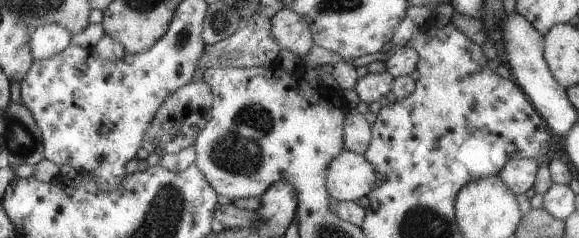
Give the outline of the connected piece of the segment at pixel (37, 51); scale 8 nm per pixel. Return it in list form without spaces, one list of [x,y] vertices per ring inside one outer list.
[[[58,24],[40,26],[31,34],[32,57],[34,60],[39,60],[57,56],[64,48],[71,45],[72,36]]]

